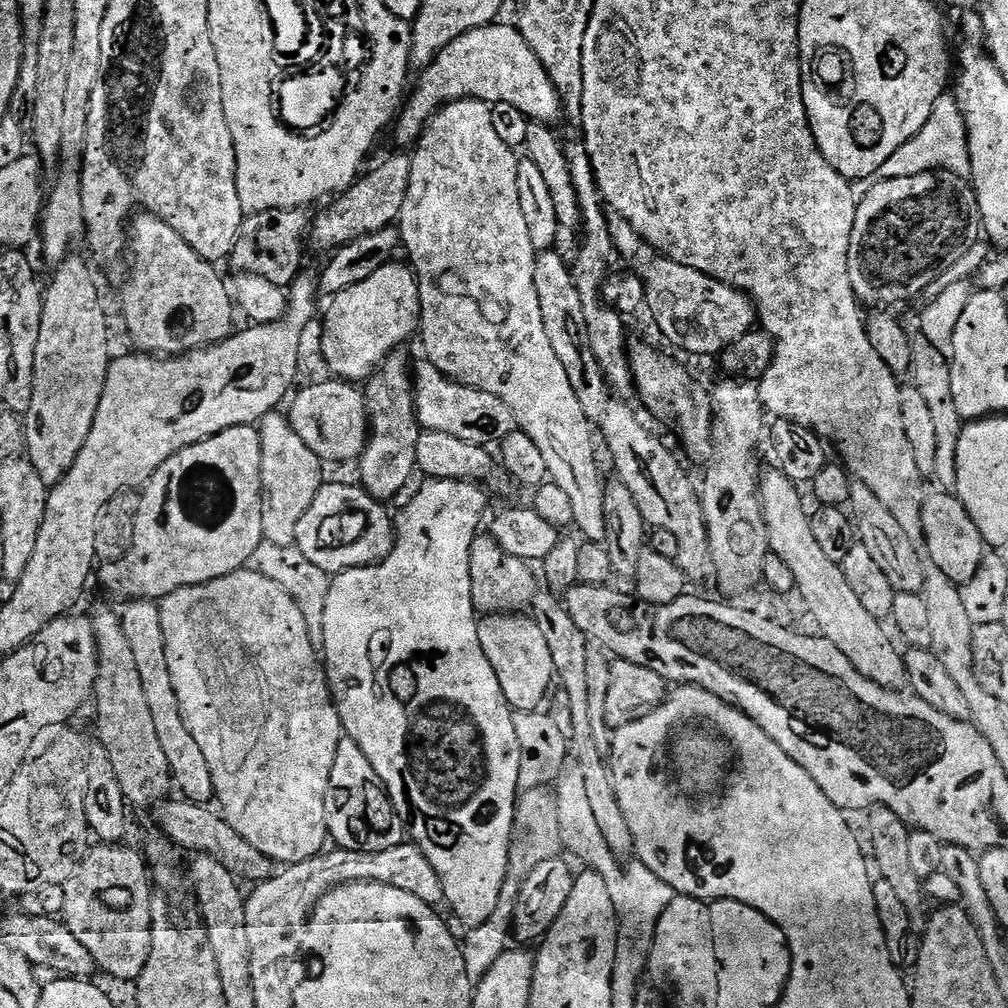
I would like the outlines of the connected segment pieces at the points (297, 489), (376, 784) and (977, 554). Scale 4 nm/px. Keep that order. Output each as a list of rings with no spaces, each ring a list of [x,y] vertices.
[[[277,410],[263,416],[258,431],[262,446],[260,481],[264,487],[264,539],[274,542],[276,546],[293,546],[298,534],[298,522],[302,522],[302,514],[310,510],[310,502],[314,502],[320,485],[325,483],[325,465],[316,457],[314,450],[310,450],[310,446],[306,446],[306,442],[298,438],[294,426],[290,426],[283,411]]]
[[[347,738],[341,739],[338,754],[334,754],[334,770],[330,770],[330,786],[326,802],[326,818],[328,819],[328,835],[341,849],[346,851],[382,851],[405,843],[406,834],[402,832],[402,817],[392,804],[391,797],[384,789],[374,766],[370,766],[370,758],[362,754],[362,746]]]
[[[936,490],[936,493],[925,495],[922,506],[922,530],[924,531],[923,547],[928,548],[932,558],[931,565],[955,584],[965,584],[978,574],[978,566],[982,566],[986,555],[986,545],[982,534],[978,534],[978,526],[974,526],[970,514],[966,514],[966,506],[951,491]]]

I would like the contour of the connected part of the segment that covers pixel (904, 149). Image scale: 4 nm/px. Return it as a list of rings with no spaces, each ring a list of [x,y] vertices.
[[[945,94],[934,102],[934,110],[930,110],[930,118],[926,118],[926,126],[914,134],[894,154],[890,154],[882,166],[878,166],[875,179],[889,180],[890,178],[910,178],[914,174],[923,172],[953,172],[967,177],[972,170],[970,160],[970,146],[968,145],[968,131],[964,115],[955,95]]]

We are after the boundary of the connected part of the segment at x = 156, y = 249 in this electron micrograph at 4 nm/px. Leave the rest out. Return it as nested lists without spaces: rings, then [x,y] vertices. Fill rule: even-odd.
[[[141,211],[139,214],[131,217],[130,223],[126,228],[126,248],[130,253],[132,251],[132,269],[128,272],[128,285],[124,288],[124,324],[128,327],[128,336],[137,344],[139,351],[144,354],[151,354],[158,357],[180,356],[184,352],[192,352],[196,348],[209,348],[212,344],[217,344],[223,340],[227,340],[234,331],[232,325],[232,312],[234,313],[234,301],[226,280],[220,277],[220,272],[215,263],[211,260],[203,260],[194,250],[194,246],[190,246],[190,242],[186,242],[186,238],[182,238],[182,234],[178,234],[178,230],[174,230],[174,226],[170,226],[162,218],[153,216],[151,212]]]

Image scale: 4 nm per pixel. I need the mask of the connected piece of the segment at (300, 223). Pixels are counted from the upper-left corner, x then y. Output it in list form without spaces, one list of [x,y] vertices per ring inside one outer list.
[[[279,208],[278,210],[266,210],[265,212],[253,212],[245,215],[244,225],[240,227],[240,236],[236,239],[236,245],[230,257],[230,264],[233,264],[233,269],[236,272],[249,272],[250,274],[258,274],[258,278],[266,278],[266,282],[274,282],[279,288],[287,289],[301,275],[300,263],[304,260],[304,244],[306,248],[306,237],[310,232],[310,216],[305,213],[305,209],[301,208]]]

